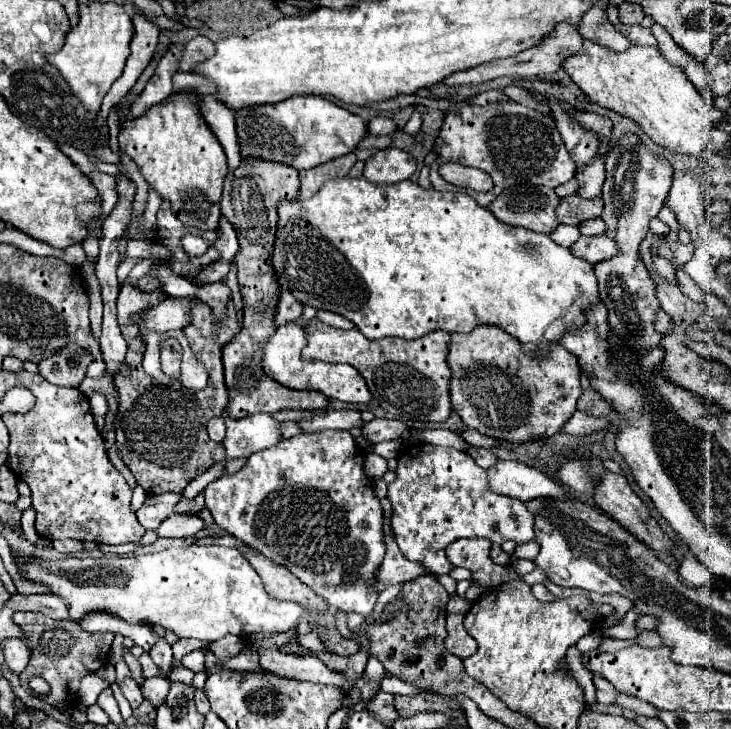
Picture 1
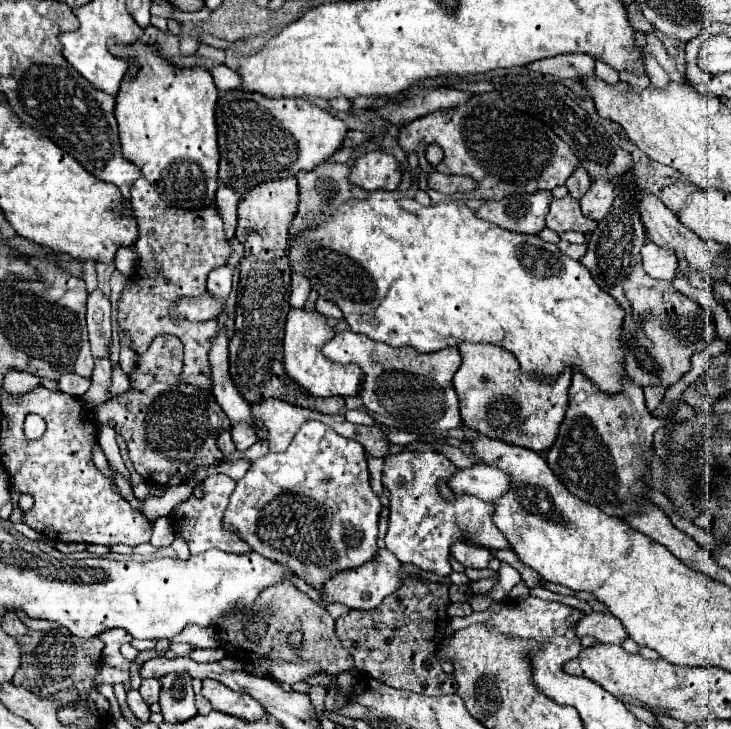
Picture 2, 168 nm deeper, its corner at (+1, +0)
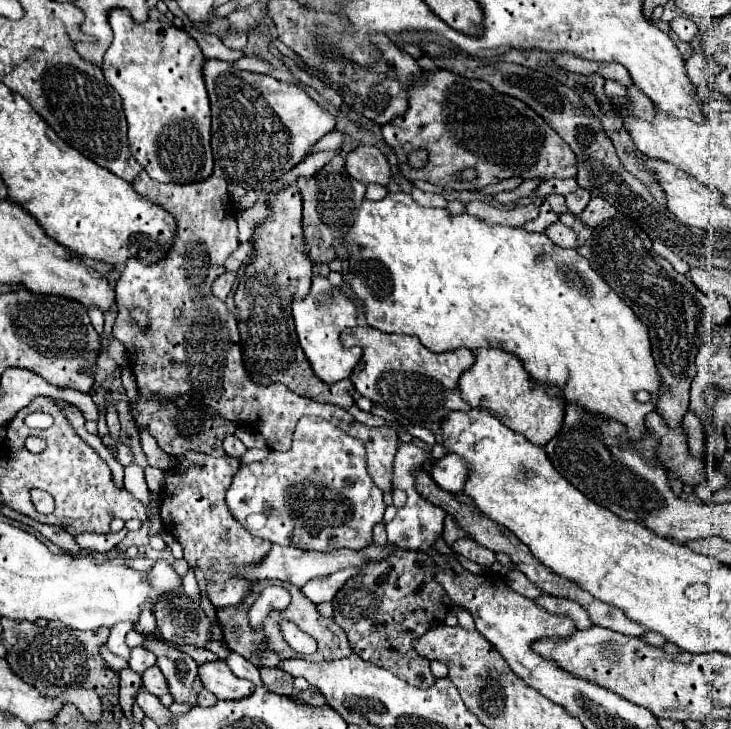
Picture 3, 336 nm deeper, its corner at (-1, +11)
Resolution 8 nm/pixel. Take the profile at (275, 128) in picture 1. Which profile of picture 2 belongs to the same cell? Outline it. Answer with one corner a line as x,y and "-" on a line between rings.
239,90
219,92
215,120
219,140
219,182
239,194
249,192
249,188
265,180
291,178
301,170
313,170
341,148
347,134
343,120
305,98
273,100
257,96
257,92

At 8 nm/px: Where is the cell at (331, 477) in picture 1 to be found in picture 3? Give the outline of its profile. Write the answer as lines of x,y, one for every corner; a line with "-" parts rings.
301,417
297,423
297,429
293,433
293,447
289,451
271,451
263,461
251,463
251,465
241,465
237,475
233,477
233,483
227,491
227,507
231,509
231,515
247,529
251,531
251,535
257,535
265,541
271,543
279,543
279,545
293,545
293,547
301,547
307,551
333,551
333,549
351,549
351,551
361,551
367,545
373,543
373,527
377,523
383,521
383,513
385,513
385,503
383,503
383,491
373,483
371,475
367,473
367,459
365,459
365,445
363,441
359,441
357,437
351,437
349,433
345,433
343,429
339,429
337,425
333,425
331,421
323,419
323,417

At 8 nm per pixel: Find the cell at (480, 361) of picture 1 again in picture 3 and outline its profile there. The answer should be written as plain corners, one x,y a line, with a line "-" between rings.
479,347
473,351
475,363
459,377
459,391
463,401
471,407
487,409
511,431
525,435
531,443
545,447
561,429
565,415
565,399
553,387
531,381
521,359
497,347

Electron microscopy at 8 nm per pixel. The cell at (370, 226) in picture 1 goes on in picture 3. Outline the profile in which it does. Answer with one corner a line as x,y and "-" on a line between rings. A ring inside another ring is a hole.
397,191
397,193
387,193
381,201
363,201
353,225
345,233
345,239
335,243
335,255
341,261
341,273
345,275
345,283
351,285
357,301
365,307
365,319
371,327
383,331
383,333
401,333
401,335
415,335
419,341
431,349
433,353
443,353
451,351
457,347
467,347
467,349
477,349
477,347
499,347
503,351
515,353
531,379
539,383
549,383
561,389
561,395
565,401
579,401
579,405
591,409
593,413
603,413
605,417
615,417
615,421
623,421
627,429
645,429
643,419
649,411
655,409
657,405
657,391
659,391
659,373
655,373
655,361
651,357
651,343
649,343
649,333
647,327
627,309
627,303
595,273
585,257
581,257
575,249
563,249
555,243
549,241
545,233
529,233
523,227
507,227
507,225
489,225
485,221
479,221
473,215
461,213
461,215
451,215
447,209
433,209
433,207
421,207
417,205
411,195
-
645,391
647,399
641,403
637,395

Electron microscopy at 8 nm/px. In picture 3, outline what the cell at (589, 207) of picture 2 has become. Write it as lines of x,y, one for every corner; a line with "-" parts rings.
591,197
591,201
587,203
585,211
581,213
581,221
589,227
599,225
603,219
613,217
617,213
617,209
613,205
609,205
603,197

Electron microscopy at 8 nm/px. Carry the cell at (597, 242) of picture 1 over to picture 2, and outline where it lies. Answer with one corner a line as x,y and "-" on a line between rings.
561,240
557,246
559,246
559,250
561,250
565,256
569,256
569,258
573,258
573,260
579,260
579,258
585,254
585,250
587,250
585,244
569,244
569,242
563,242
563,240

